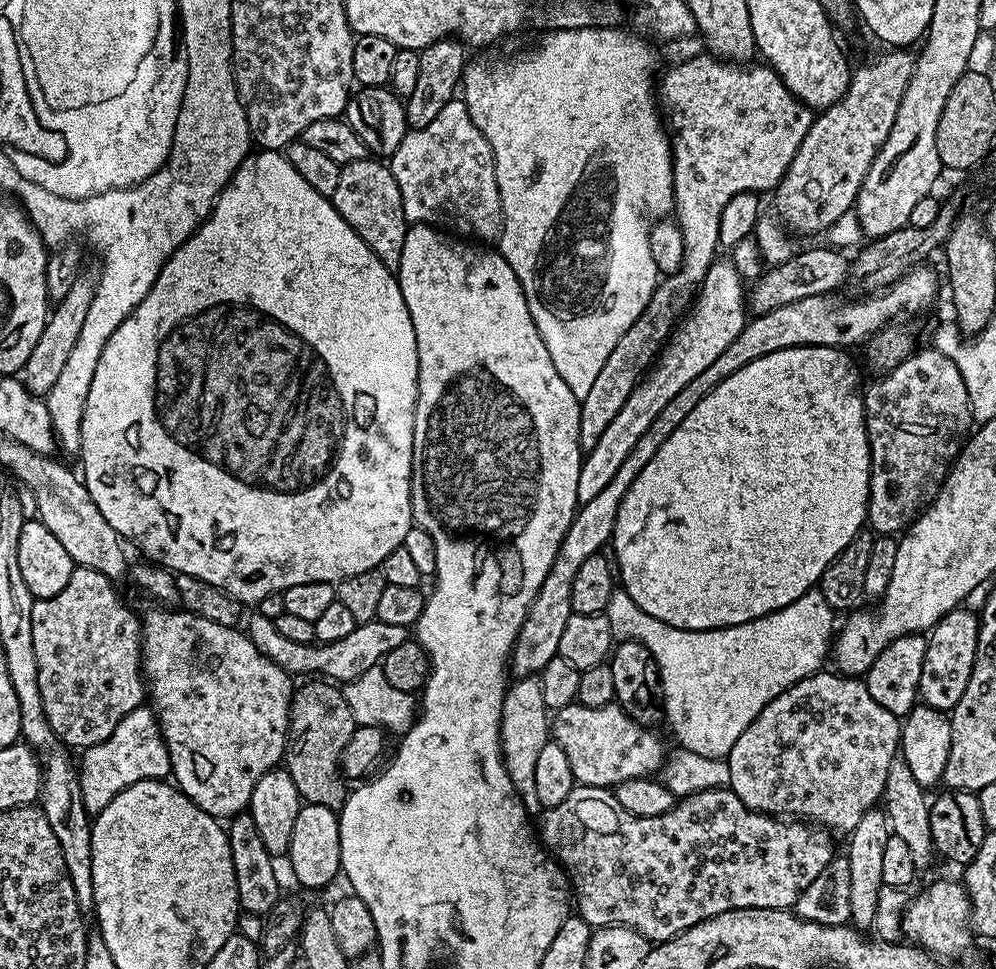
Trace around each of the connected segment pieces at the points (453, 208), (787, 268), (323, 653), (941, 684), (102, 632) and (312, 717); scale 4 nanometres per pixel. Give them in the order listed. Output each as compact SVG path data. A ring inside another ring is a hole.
M463 99L446 102L428 125L409 130L390 157L390 167L409 225L431 224L476 242L499 241L504 215L496 181L496 153L490 150L482 130L474 126Z
M823 246L824 248L810 248L800 253L795 253L785 263L769 267L753 286L749 289L746 306L747 309L757 316L769 313L778 306L789 305L801 298L829 295L840 284L847 281L850 260L843 251ZM845 256L845 257L844 257Z
M258 610L248 620L246 631L251 641L254 642L262 654L266 654L271 661L291 676L306 674L305 676L322 675L331 681L345 684L364 674L366 670L377 667L384 659L385 654L390 653L402 642L410 638L410 630L406 627L384 623L381 620L372 620L370 623L359 624L344 638L328 644L311 644L289 642L280 635L275 621L266 618Z
M961 606L947 612L926 636L928 649L926 662L922 662L919 699L939 712L951 713L952 708L958 706L958 698L962 698L966 682L970 682L970 670L974 670L980 621L975 611L967 612L966 609Z
M77 565L73 567L70 574L70 582L62 586L54 598L45 600L33 599L32 601L32 621L34 622L34 658L38 658L38 691L42 694L42 710L46 710L46 722L54 730L54 734L62 743L67 744L69 749L83 750L90 746L98 746L98 742L104 742L114 734L114 726L126 718L136 708L141 707L146 700L146 681L142 671L142 657L140 654L140 626L139 617L124 604L119 594L116 592L117 585L108 577L103 576L90 567Z
M320 678L307 682L309 684L301 688L299 685L292 694L283 763L290 778L294 778L294 786L298 786L301 801L339 810L346 799L340 759L346 750L346 742L350 742L358 726L354 714L350 714L350 706L346 706L343 691L335 683Z

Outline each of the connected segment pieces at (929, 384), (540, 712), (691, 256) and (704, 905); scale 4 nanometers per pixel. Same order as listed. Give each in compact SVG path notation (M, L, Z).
M934 346L928 348L921 347L919 350L913 351L911 356L904 359L901 364L887 369L883 373L884 376L877 384L872 384L863 389L864 393L864 421L866 422L866 430L868 431L868 441L870 442L870 458L872 459L872 469L870 470L870 490L868 491L868 519L867 527L876 534L900 534L907 529L908 525L936 499L940 492L940 487L944 485L944 479L948 477L948 473L955 462L956 457L960 455L960 449L964 447L969 435L970 427L973 423L972 407L968 401L966 394L966 382L962 382L962 374L958 370L958 366L954 366L954 362L950 358L946 358L946 354L942 354Z
M522 676L513 679L510 690L505 691L502 702L502 737L500 753L504 755L504 765L510 774L510 782L514 782L514 790L519 796L522 806L529 814L541 811L538 793L534 787L534 770L538 763L538 750L546 742L546 709L542 702L542 686L536 676Z
M703 55L692 56L689 60L674 65L658 80L658 104L662 109L672 145L672 199L674 219L682 230L684 247L682 266L678 266L674 274L663 277L657 283L646 310L642 310L634 326L630 326L630 330L626 330L626 334L618 338L618 346L610 350L610 358L606 358L606 363L602 370L598 370L598 378L594 378L586 398L580 401L578 438L585 453L598 446L598 438L602 438L606 426L614 422L614 414L618 414L618 410L626 406L626 398L630 398L636 385L651 369L661 348L668 343L668 337L692 306L712 261L718 256L719 216L723 207L736 194L743 192L763 194L762 192L771 193L775 190L780 184L780 179L786 174L790 162L794 162L794 154L798 154L802 138L806 138L806 134L812 128L813 109L806 107L790 91L773 68L760 62L745 66L740 62L721 60L719 56Z
M587 786L573 787L572 793L566 798L566 802L558 802L558 806L547 809L539 817L538 836L543 847L558 861L564 869L569 881L571 891L574 893L574 904L578 907L578 914L587 924L591 924L593 929L620 924L623 928L634 928L641 932L649 942L659 942L674 938L680 932L690 930L703 920L714 918L718 914L726 914L730 910L742 910L743 908L787 908L791 909L796 903L796 899L826 870L826 866L831 862L834 855L832 849L833 837L825 829L813 826L808 822L801 822L795 818L777 818L766 812L755 812L748 808L734 794L729 787L702 790L700 793L692 793L689 796L677 799L666 814L658 814L654 818L638 818L626 810L616 801L615 791L606 788L590 788Z

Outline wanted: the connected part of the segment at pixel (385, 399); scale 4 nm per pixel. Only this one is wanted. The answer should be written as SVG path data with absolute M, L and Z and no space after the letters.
M280 150L253 151L238 166L226 187L220 191L216 205L208 219L196 229L190 237L162 266L150 294L142 298L139 306L129 314L122 326L110 334L106 346L102 350L102 358L98 358L98 370L94 370L94 382L90 382L90 394L86 394L86 406L82 414L82 442L78 459L84 463L82 479L88 488L90 498L94 498L94 506L102 510L102 518L110 522L113 530L125 541L133 540L149 561L155 562L161 568L168 569L173 574L202 578L202 582L210 582L210 586L218 586L223 592L228 592L241 605L259 605L266 594L286 591L290 586L298 586L301 582L326 582L331 584L350 578L350 574L362 574L371 568L379 568L381 562L390 554L390 550L403 545L406 534L414 527L412 518L412 439L414 438L414 410L416 409L416 383L418 382L418 342L414 334L414 322L410 318L410 310L406 310L406 302L402 298L399 279L393 269L382 266L380 259L350 230L350 226L338 214L331 199L318 190L312 189L302 174L290 166L290 162Z

